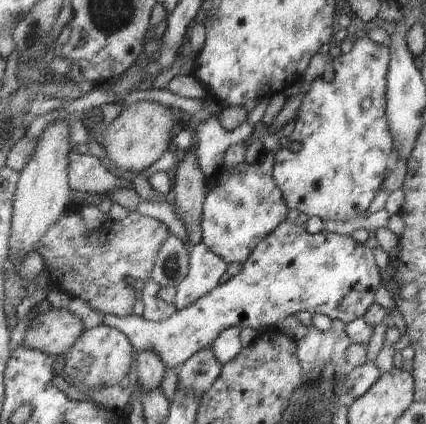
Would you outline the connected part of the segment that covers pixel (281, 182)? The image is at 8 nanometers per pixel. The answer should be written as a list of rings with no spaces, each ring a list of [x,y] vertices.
[[[365,36],[357,40],[348,53],[333,59],[333,81],[327,83],[318,76],[302,98],[295,128],[289,136],[291,141],[301,145],[301,149],[279,149],[274,166],[274,181],[282,189],[287,206],[298,210],[302,218],[317,216],[323,222],[351,221],[363,216],[375,195],[384,188],[389,153],[394,149],[394,136],[387,118],[390,60],[389,48]]]

